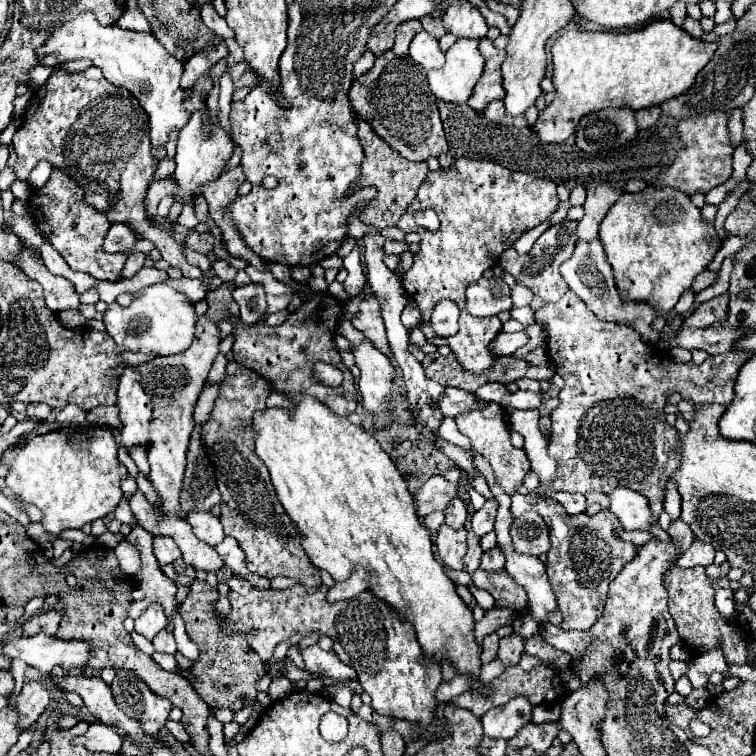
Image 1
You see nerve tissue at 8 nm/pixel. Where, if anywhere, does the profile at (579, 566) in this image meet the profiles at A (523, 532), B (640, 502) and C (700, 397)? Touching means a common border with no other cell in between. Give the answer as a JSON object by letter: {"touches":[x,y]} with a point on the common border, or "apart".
{"A":{"touches":[546,525]},"B":{"touches":[615,516]},"C":{"touches":[538,498]}}

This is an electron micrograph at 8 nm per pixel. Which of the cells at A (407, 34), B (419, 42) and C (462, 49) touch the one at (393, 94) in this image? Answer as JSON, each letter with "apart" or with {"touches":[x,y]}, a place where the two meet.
{"A":{"touches":[398,54]},"B":{"touches":[417,62]},"C":{"touches":[430,88]}}

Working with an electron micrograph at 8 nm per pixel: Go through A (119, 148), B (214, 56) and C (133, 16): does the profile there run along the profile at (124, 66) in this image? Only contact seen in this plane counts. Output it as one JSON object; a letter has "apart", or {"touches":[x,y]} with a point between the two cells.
{"A":{"touches":[132,95]},"B":{"touches":[180,80]},"C":{"touches":[131,29]}}

